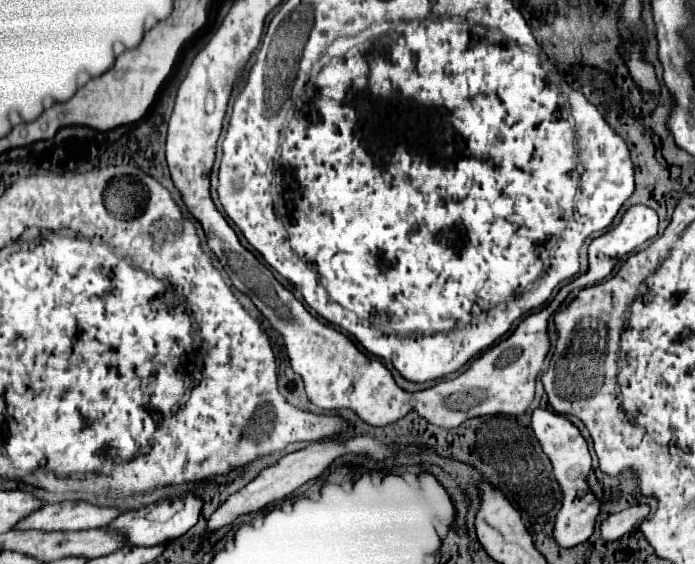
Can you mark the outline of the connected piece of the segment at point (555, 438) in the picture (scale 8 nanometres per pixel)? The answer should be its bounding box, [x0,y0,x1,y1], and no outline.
[531,408,601,548]

